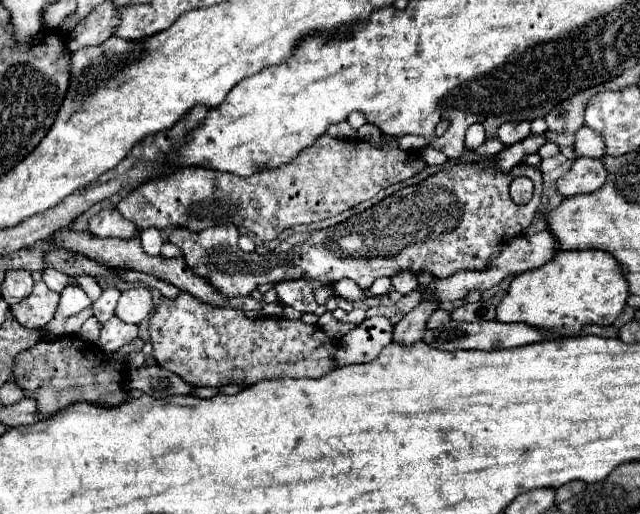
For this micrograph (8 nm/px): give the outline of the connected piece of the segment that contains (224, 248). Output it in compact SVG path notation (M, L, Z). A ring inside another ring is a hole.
M482 159L476 163L460 161L446 165L444 169L436 171L418 185L404 187L392 193L384 201L346 219L344 223L338 223L322 231L294 233L266 255L244 253L238 247L238 229L230 223L216 225L198 233L190 229L174 229L168 241L180 247L190 271L194 271L198 277L206 277L206 281L216 291L220 291L222 297L246 297L262 283L280 283L284 279L302 279L302 277L310 281L320 281L324 285L334 285L340 279L352 279L360 289L368 289L378 277L392 277L400 271L410 271L414 275L418 275L420 271L428 271L434 277L446 279L458 269L484 269L486 263L492 261L498 247L502 247L516 235L522 235L534 219L542 191L542 173L532 165L518 165L514 167L514 171L502 173L490 159ZM500 175L520 175L533 180L534 195L530 203L514 205L514 201L510 199L510 179Z

